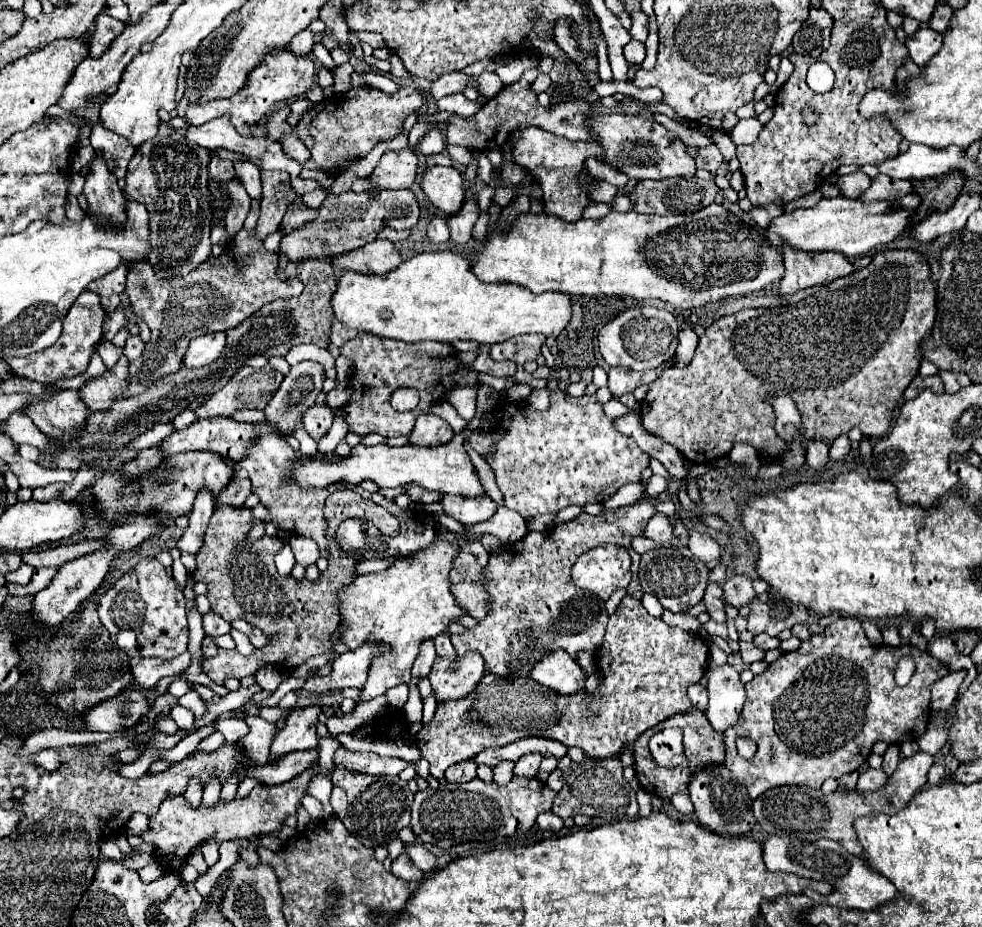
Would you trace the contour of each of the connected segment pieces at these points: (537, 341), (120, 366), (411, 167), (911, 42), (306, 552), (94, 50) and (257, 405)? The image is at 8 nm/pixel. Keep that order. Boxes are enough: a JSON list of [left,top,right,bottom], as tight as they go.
[[491,335,545,363],[79,355,129,411],[353,147,419,191],[907,27,943,69],[287,535,319,567],[89,13,125,59],[195,367,283,417]]

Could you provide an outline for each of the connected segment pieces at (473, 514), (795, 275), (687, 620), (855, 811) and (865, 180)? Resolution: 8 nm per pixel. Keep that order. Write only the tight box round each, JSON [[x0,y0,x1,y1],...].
[[439,495,497,525],[781,251,853,295],[661,609,701,633],[753,753,935,859],[837,171,871,199]]

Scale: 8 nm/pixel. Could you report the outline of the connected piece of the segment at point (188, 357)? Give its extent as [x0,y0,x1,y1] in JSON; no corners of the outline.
[183,333,225,367]

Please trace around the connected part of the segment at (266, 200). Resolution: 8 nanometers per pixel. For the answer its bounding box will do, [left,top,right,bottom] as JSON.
[255,171,293,239]

